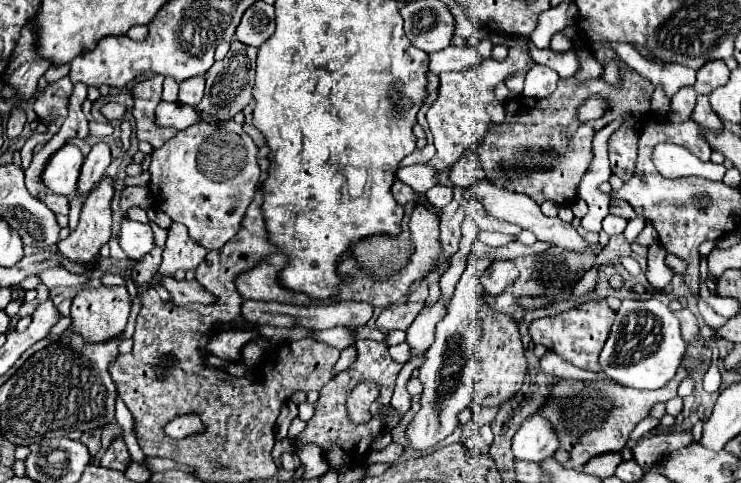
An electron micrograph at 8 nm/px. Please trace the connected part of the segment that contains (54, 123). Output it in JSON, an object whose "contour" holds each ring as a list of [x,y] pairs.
{"contour":[[[61,78],[55,84],[49,84],[41,96],[35,98],[35,114],[39,118],[41,124],[47,126],[49,134],[57,134],[61,124],[67,118],[67,104],[69,104],[69,96],[73,92],[73,84],[69,78]]]}

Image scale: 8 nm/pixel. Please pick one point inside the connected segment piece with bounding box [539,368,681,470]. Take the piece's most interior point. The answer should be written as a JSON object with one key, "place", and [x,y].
{"place":[591,418]}

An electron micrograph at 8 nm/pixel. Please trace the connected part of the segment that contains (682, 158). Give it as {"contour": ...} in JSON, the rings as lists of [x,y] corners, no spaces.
{"contour":[[[659,144],[653,150],[653,162],[655,168],[667,176],[667,178],[683,178],[683,176],[703,176],[711,180],[723,180],[725,166],[703,162],[695,154],[691,154],[687,148],[677,144]]]}

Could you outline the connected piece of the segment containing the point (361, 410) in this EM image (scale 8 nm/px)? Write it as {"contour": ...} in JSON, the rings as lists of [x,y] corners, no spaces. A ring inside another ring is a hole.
{"contour":[[[361,382],[357,384],[349,398],[347,398],[347,414],[353,422],[369,422],[373,414],[369,412],[369,406],[379,398],[379,386],[375,382]]]}

